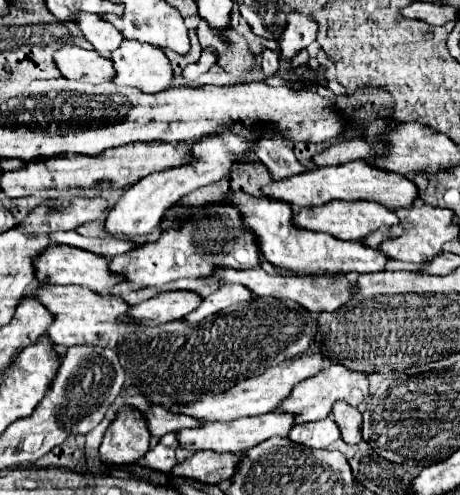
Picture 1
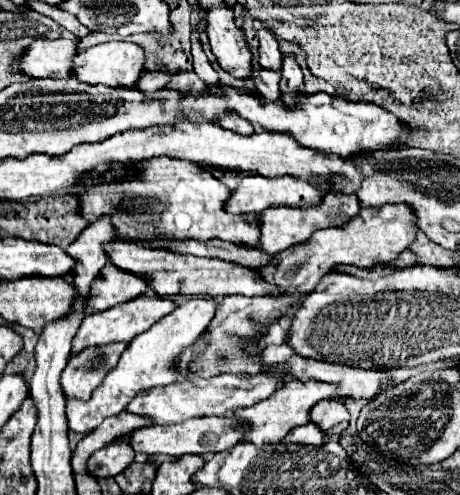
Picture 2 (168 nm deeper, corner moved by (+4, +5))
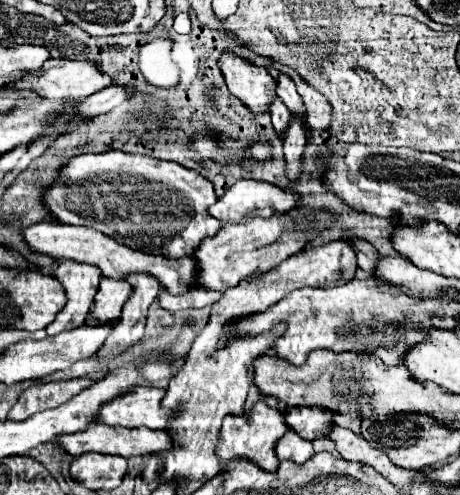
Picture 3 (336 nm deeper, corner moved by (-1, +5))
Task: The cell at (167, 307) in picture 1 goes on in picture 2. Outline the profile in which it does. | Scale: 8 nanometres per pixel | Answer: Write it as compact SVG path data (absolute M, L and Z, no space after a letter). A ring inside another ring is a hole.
M139 296L131 302L119 304L111 310L87 314L71 342L71 354L79 354L79 350L85 350L87 346L99 346L99 344L111 344L111 342L131 342L137 334L149 330L159 318L175 310L175 304L165 300L165 298L149 298L149 296Z

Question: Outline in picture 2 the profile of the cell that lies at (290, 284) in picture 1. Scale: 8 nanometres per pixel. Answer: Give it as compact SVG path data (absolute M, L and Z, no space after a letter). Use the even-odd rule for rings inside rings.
M115 240L107 246L103 246L107 250L109 260L121 268L127 270L143 280L147 280L149 288L157 294L157 296L209 296L209 298L225 298L225 296L233 296L233 294L241 294L241 296L263 296L263 294L277 294L275 286L263 282L263 278L259 278L259 274L251 268L243 268L241 264L235 262L225 262L219 258L197 258L197 256L183 256L183 254L175 254L169 250L157 250L157 248L149 248L137 242L123 242L123 240Z

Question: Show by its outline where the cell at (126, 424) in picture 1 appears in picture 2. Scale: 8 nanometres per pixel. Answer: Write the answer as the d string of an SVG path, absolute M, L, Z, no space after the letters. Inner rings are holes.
M111 442L91 454L87 462L87 472L93 478L109 478L121 474L133 462L133 448L127 442Z

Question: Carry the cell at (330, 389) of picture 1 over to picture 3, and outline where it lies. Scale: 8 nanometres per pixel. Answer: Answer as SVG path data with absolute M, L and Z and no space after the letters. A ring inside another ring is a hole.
M256 402L252 406L250 412L244 414L230 414L228 418L224 418L224 426L220 432L220 444L216 448L216 454L220 458L220 466L224 468L228 460L236 458L236 456L246 456L252 462L256 462L258 466L262 466L264 470L274 472L278 468L278 456L276 456L276 442L290 432L290 426L286 424L286 410L280 408L270 408L266 402Z

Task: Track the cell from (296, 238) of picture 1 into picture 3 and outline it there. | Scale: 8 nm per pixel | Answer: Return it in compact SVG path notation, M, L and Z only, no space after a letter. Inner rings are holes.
M120 150L72 158L64 164L60 178L44 196L58 222L88 226L128 248L140 248L168 258L192 256L204 238L220 230L220 220L208 212L208 206L216 200L214 184L196 170Z

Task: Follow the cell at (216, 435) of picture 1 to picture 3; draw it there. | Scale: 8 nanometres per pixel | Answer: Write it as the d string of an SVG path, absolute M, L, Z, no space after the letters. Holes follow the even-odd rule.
M106 424L90 426L88 430L60 436L58 442L72 456L80 456L80 454L86 454L86 452L100 452L100 454L118 454L118 456L124 456L124 458L152 456L152 454L164 452L164 450L170 450L170 446L172 446L172 438L170 438L168 430L124 428L124 426L106 426Z

